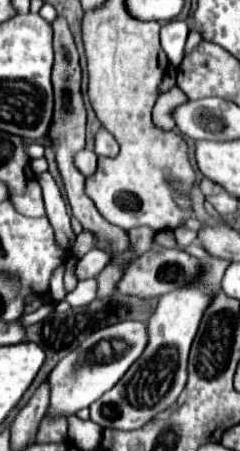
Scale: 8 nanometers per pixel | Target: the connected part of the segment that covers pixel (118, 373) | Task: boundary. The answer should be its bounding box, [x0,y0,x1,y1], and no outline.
[46,321,146,417]

